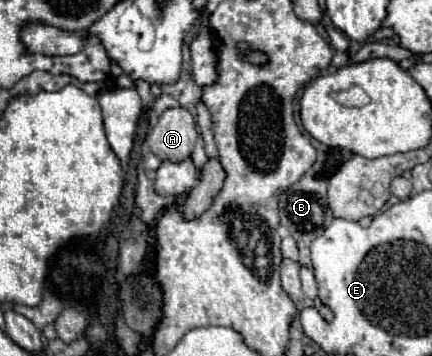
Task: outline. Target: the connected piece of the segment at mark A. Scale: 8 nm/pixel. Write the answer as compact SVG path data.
M170 108L148 132L146 144L160 160L182 162L192 154L196 138L198 132L192 114L184 108Z

